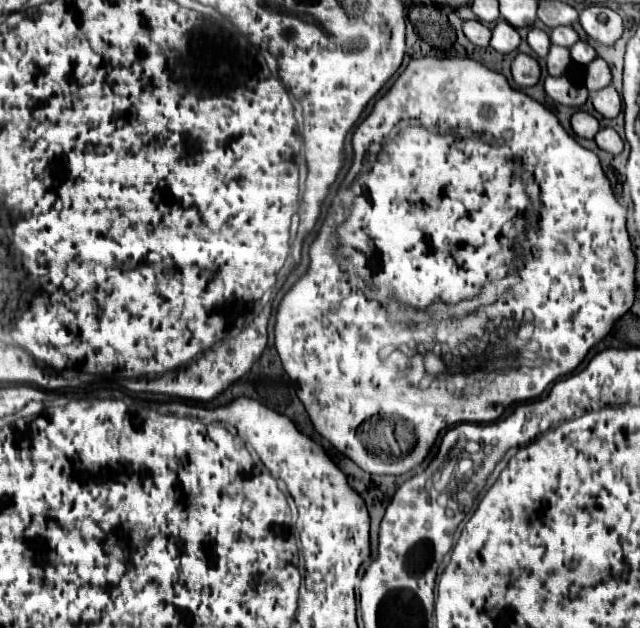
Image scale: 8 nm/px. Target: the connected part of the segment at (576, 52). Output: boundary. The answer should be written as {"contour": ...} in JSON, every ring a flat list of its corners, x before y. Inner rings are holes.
{"contour":[[577,41,569,51,571,51,571,59,575,63,581,63,581,65,587,65,591,59,597,57,595,49,591,45,587,45,585,41]]}

